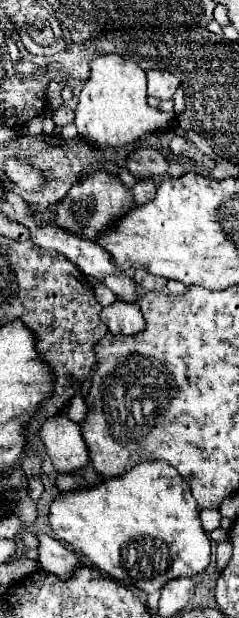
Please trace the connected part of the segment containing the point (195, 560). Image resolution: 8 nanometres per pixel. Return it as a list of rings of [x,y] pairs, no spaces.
[[[162,460],[136,464],[128,472],[106,478],[86,490],[60,492],[50,506],[48,522],[54,536],[68,544],[76,554],[88,556],[88,560],[110,578],[134,586],[146,594],[158,592],[172,578],[200,574],[210,564],[212,544],[198,518],[196,500],[178,470]]]

